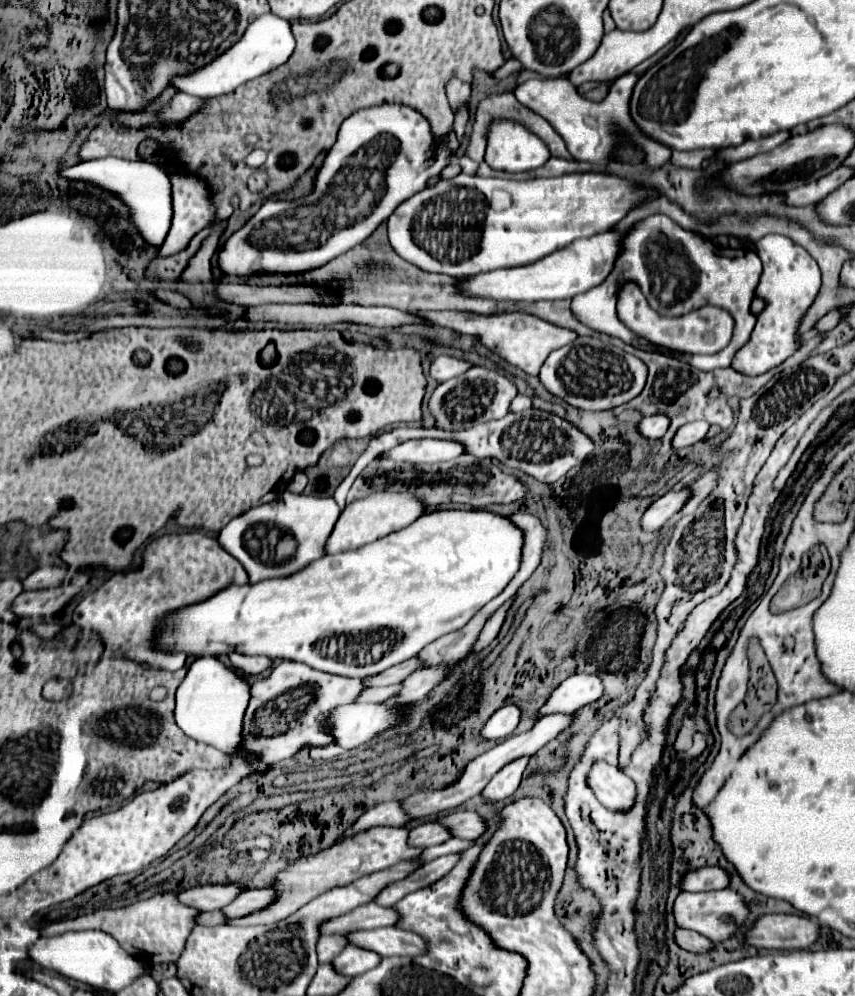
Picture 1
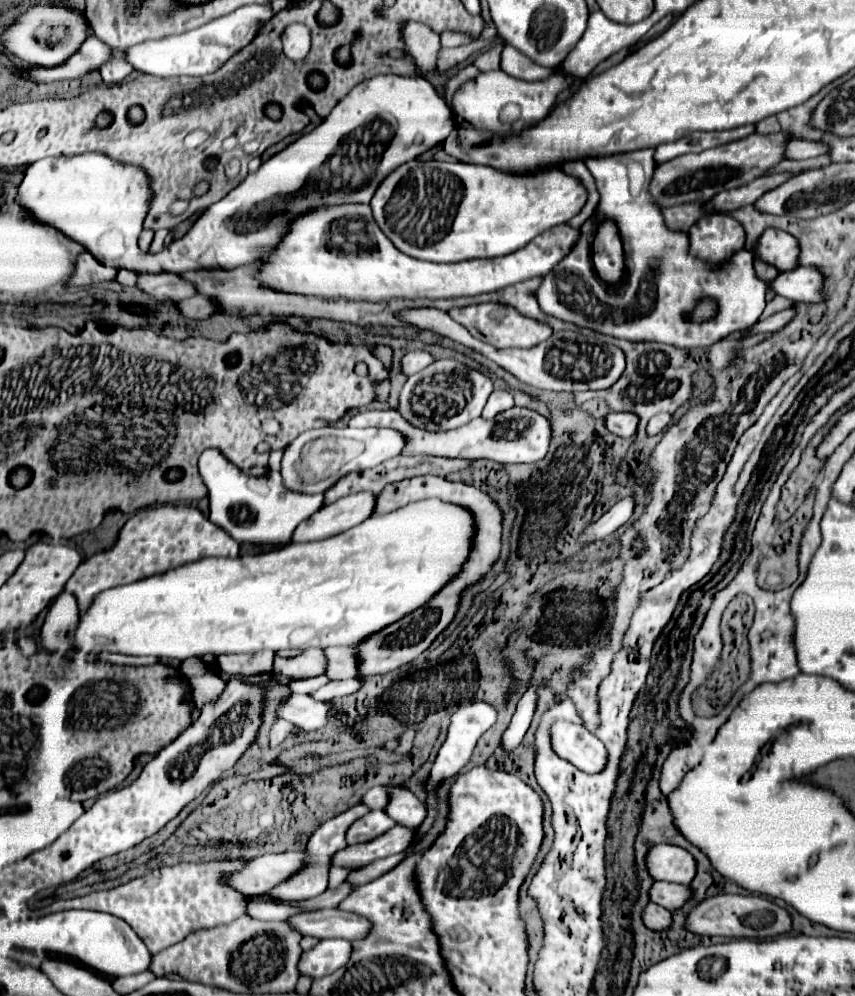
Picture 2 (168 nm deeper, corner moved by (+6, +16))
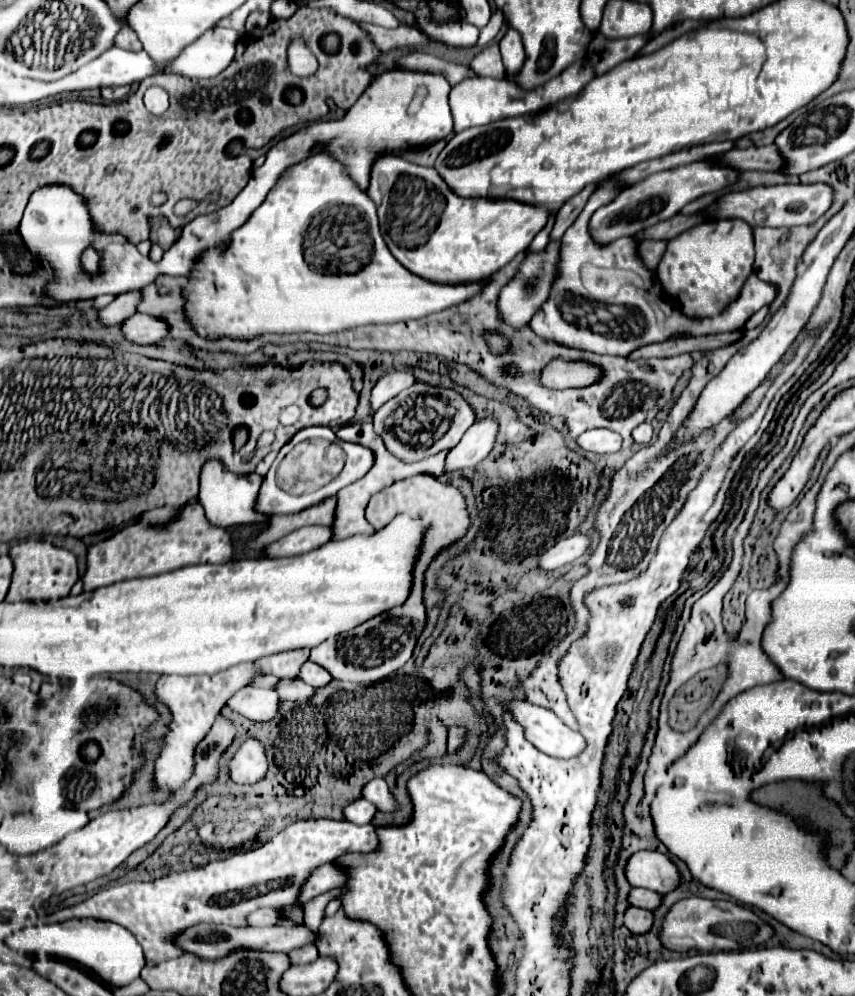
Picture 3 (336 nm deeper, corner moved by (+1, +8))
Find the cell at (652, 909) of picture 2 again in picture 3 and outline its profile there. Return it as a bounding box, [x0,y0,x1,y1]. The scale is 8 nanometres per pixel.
[626,906,654,934]

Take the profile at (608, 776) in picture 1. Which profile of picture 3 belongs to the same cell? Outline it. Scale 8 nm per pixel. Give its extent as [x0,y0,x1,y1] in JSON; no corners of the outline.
[508,700,586,758]

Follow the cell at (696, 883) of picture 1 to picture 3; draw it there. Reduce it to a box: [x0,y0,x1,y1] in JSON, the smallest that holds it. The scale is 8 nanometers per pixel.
[626,850,682,894]

